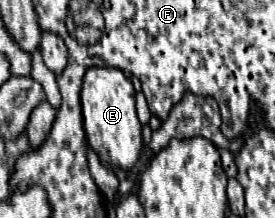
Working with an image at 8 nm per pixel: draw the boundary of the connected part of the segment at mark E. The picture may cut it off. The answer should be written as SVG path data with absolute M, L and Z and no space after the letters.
M89 67L83 77L81 107L87 143L99 159L123 169L133 167L143 147L141 123L135 113L135 89L123 71L113 67Z

